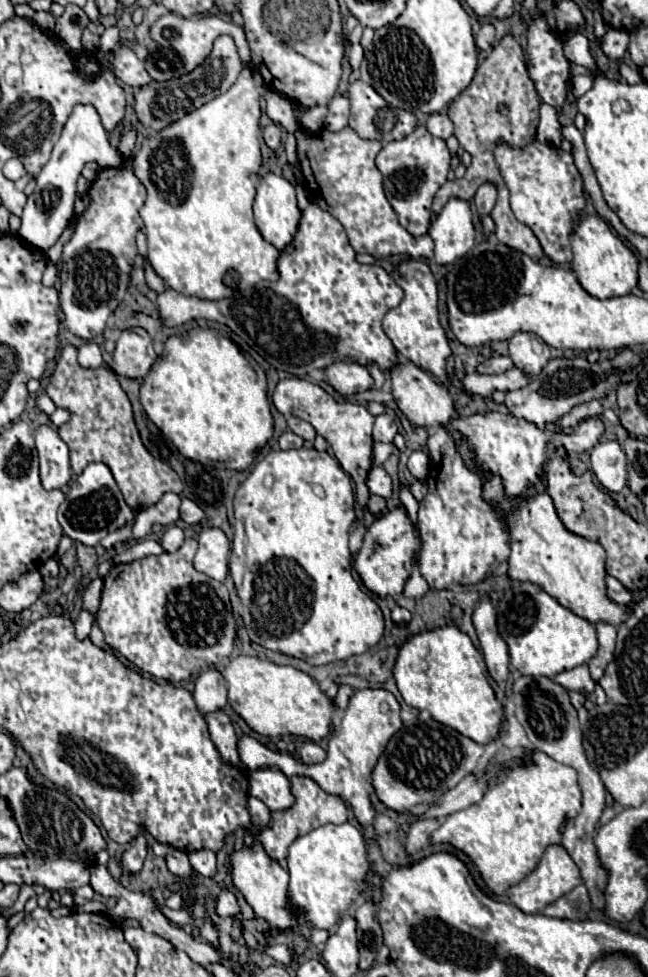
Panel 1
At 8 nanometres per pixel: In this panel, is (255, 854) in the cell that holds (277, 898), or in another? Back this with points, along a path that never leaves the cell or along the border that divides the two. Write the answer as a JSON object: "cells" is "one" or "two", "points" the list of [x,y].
{"cells":"one","points":[[264,869]]}

